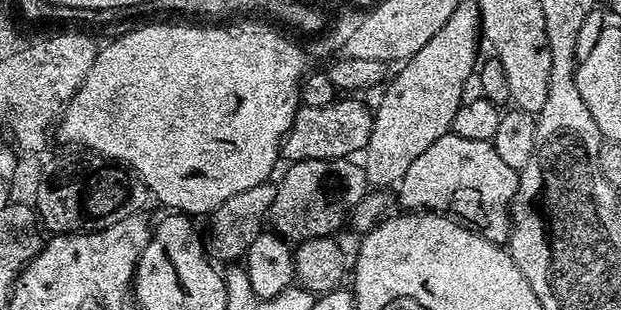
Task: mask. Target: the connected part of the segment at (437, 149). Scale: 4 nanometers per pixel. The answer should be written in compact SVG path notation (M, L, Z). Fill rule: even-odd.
M447 133L444 137L432 141L432 145L428 145L428 149L424 149L424 153L420 153L420 157L416 157L416 161L412 161L408 173L404 173L401 183L396 187L396 199L398 203L402 202L406 206L403 208L414 213L423 211L449 213L451 216L473 225L484 238L499 245L507 242L512 222L512 208L517 197L518 172L513 171L496 154L493 142L471 141L468 137L460 137L453 133Z

